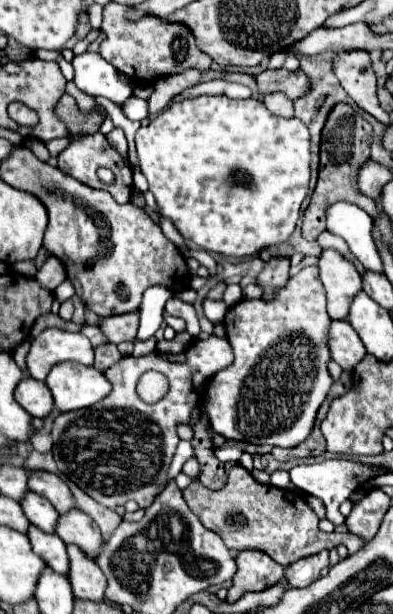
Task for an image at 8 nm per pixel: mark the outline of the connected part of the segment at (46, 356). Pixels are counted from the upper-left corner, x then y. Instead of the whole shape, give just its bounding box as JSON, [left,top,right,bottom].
[26,328,94,380]

